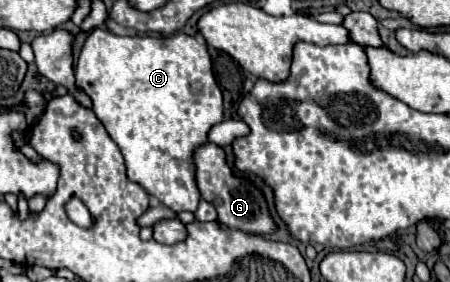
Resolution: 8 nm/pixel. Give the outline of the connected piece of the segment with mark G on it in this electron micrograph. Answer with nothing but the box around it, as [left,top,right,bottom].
[194,144,274,234]

